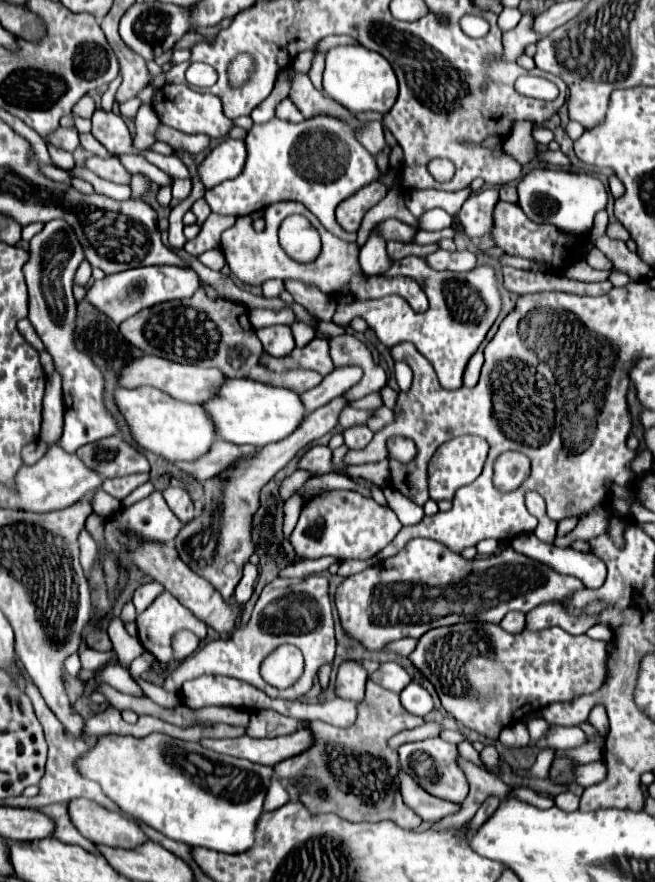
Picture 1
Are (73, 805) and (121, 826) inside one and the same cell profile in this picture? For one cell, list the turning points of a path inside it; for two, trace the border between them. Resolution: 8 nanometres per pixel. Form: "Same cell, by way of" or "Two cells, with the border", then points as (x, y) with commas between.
Same cell, by way of (94, 814)

